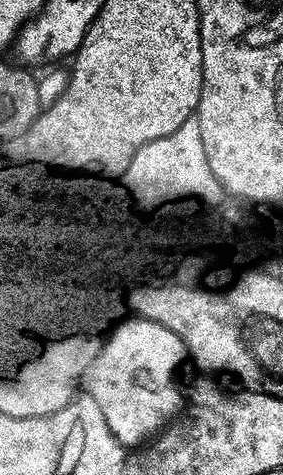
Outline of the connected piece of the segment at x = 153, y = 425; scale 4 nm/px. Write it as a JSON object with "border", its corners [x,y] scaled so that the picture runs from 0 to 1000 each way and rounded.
{"border":[[[449,667],[406,684],[417,688],[392,699],[389,714],[371,714],[339,771],[339,836],[382,901],[396,901],[435,943],[484,943],[541,924],[650,855],[629,785],[664,762],[657,726],[572,678],[484,667]]]}

